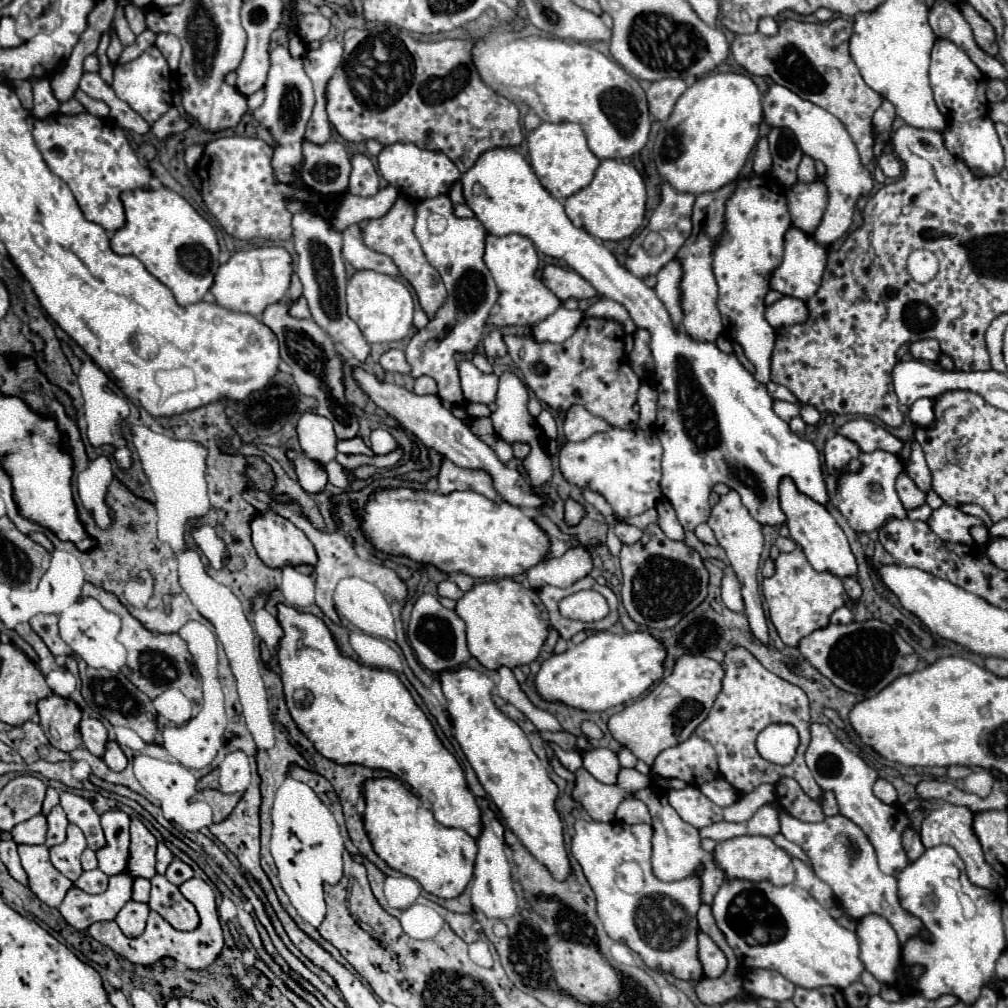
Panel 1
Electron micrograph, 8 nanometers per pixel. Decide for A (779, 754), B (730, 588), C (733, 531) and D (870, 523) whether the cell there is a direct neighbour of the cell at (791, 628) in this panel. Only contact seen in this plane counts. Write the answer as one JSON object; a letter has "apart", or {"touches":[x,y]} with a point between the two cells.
{"A":"apart","B":"apart","C":{"touches":[760,595]},"D":"apart"}

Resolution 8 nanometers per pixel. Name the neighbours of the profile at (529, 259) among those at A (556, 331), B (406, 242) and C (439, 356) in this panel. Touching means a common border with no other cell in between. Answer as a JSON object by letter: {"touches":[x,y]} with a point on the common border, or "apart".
{"A":{"touches":[544,318]},"B":"apart","C":{"touches":[489,269]}}

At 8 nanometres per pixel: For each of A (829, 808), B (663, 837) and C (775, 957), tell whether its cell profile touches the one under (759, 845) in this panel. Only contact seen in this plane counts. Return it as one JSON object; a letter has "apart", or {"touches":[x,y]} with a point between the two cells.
{"A":"apart","B":{"touches":[718,866]},"C":{"touches":[756,881]}}

